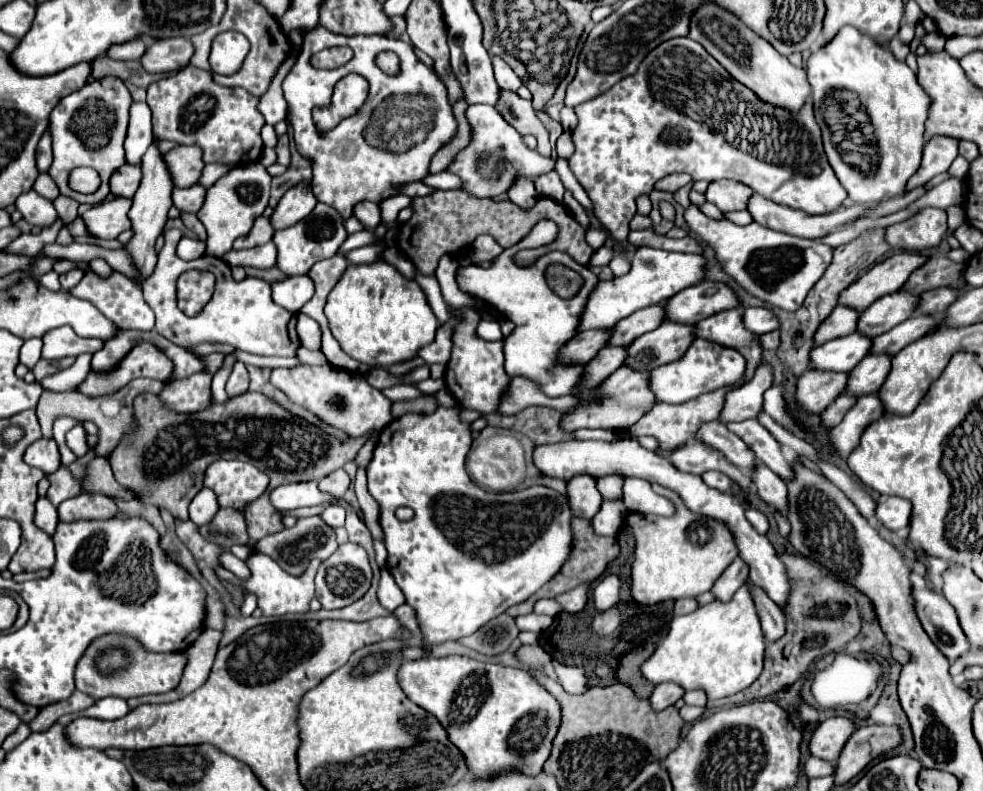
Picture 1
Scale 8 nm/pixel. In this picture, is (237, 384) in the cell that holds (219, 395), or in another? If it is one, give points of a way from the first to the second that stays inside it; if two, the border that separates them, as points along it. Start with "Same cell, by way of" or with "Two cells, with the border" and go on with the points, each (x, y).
Two cells, with the border (230, 398), (227, 395), (227, 392), (225, 391), (225, 387), (227, 379), (231, 374), (232, 366), (236, 363), (236, 361)

